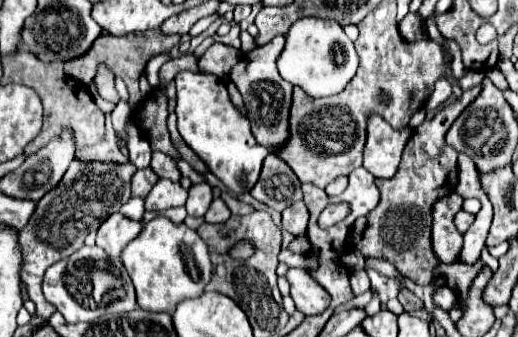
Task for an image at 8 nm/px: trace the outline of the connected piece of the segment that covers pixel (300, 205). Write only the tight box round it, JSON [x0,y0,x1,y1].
[281,201,309,235]

